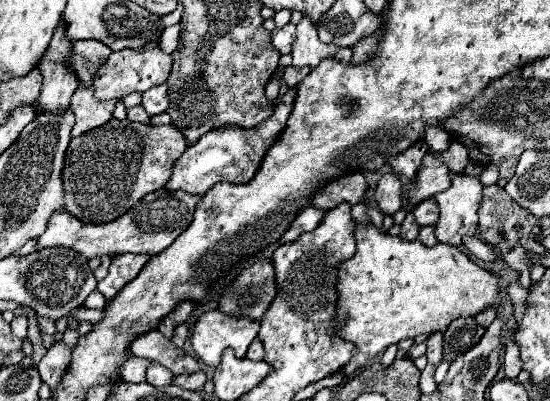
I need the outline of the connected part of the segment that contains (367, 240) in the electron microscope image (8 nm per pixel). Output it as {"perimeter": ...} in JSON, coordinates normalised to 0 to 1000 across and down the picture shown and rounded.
{"perimeter":[[[651,559],[644,574],[647,633],[615,663],[611,723],[615,758],[611,788],[622,798],[622,818],[607,828],[622,848],[633,848],[647,863],[647,883],[622,918],[622,933],[640,938],[658,923],[669,903],[684,898],[709,858],[727,853],[731,843],[756,843],[775,828],[807,828],[815,808],[840,788],[865,788],[887,763],[909,763],[909,723],[902,713],[902,688],[865,663],[840,623],[818,618],[815,608],[793,608],[789,618],[771,613],[764,599],[735,599],[727,589],[709,589],[691,579],[680,559]]]}

